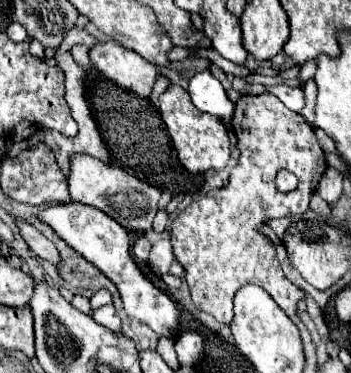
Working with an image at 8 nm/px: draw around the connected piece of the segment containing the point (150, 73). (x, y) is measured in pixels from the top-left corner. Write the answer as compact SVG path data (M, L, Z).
M114 41L98 43L90 49L92 65L116 85L140 95L150 97L152 85L158 77L158 67L138 53L124 49Z

